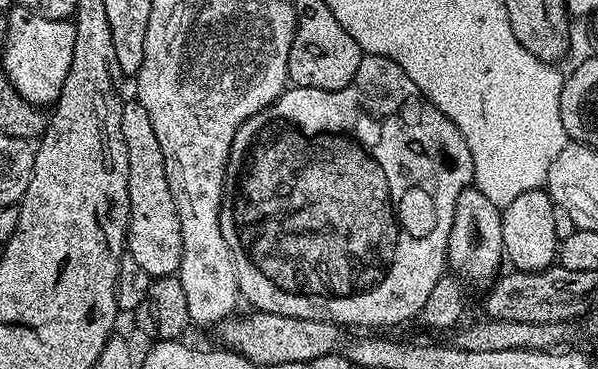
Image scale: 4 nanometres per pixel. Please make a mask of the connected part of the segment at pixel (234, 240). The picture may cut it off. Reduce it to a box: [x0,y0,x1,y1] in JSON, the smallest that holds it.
[220,55,474,330]

